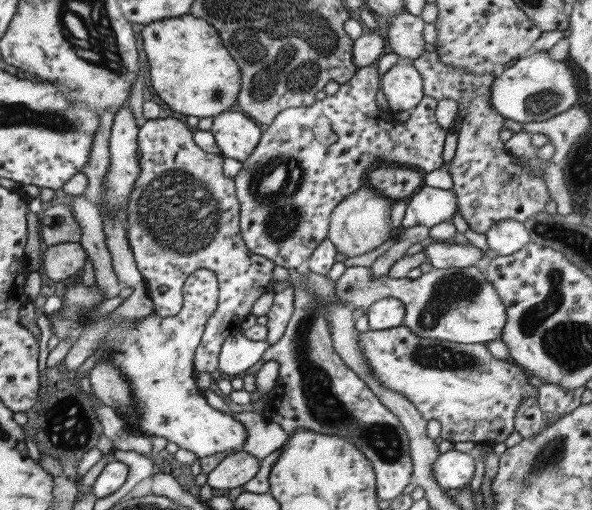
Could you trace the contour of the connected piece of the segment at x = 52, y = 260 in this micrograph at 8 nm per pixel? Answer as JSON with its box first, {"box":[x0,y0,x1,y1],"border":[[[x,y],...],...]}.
{"box":[43,243,87,281],"border":[[[59,243],[48,246],[43,252],[43,272],[52,281],[62,281],[77,274],[87,256],[80,243]]]}

